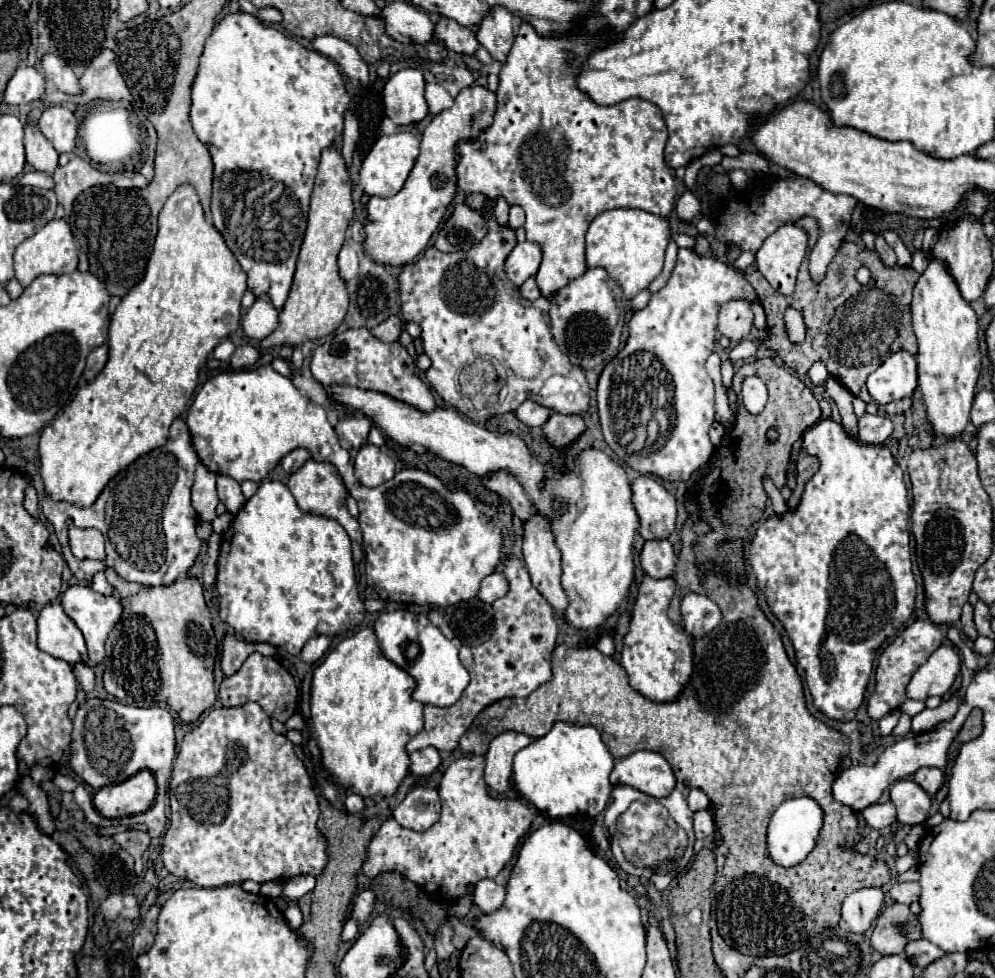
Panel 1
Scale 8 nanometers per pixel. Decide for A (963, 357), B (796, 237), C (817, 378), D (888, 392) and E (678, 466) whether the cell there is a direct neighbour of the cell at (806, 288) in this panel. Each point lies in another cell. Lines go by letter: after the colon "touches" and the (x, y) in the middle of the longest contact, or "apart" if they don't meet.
A: touches (911, 315)
B: touches (776, 289)
C: touches (826, 369)
D: touches (881, 364)
E: touches (751, 287)

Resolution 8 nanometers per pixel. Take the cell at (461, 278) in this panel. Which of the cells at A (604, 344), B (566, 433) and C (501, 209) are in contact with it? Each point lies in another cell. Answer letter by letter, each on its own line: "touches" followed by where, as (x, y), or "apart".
A: touches (556, 341)
B: touches (567, 414)
C: touches (498, 221)

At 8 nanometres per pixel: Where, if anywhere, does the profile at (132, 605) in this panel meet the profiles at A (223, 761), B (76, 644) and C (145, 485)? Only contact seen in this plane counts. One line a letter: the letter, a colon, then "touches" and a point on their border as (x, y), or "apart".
A: touches (205, 712)
B: apart
C: touches (139, 582)

